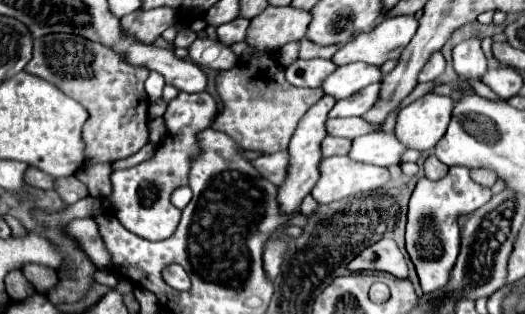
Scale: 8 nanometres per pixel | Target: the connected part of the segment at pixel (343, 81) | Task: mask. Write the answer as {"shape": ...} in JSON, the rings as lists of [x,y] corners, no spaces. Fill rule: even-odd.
{"shape":[[[349,63],[343,67],[337,67],[327,81],[323,81],[323,91],[337,101],[343,97],[351,97],[359,89],[381,81],[381,71],[367,63]]]}

